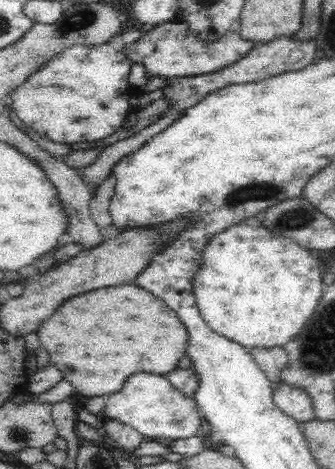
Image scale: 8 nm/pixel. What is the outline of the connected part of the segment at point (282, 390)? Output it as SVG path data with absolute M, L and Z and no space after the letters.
M281 383L272 392L271 398L283 414L298 423L316 419L310 398L305 390L299 390L298 387Z

